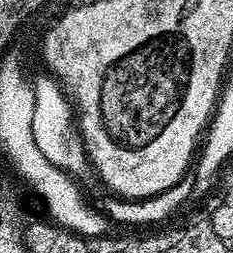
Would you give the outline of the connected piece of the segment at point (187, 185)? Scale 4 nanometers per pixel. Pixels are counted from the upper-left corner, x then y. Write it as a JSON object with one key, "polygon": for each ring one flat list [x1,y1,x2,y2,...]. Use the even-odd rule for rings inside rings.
{"polygon":[[53,75,36,77,32,80,35,96,33,98,32,134,36,139,36,146,44,153,54,166,58,166,77,184,82,194,92,204,95,211,101,213,108,220,115,219,118,223,158,223,166,219,190,194,194,195,196,183,193,178,183,177,176,185,160,195,150,199,123,199,109,191,102,183,102,178,94,171,90,159,86,156,86,147,82,143,82,136,78,134,76,116,73,106,62,89,61,83]]}

